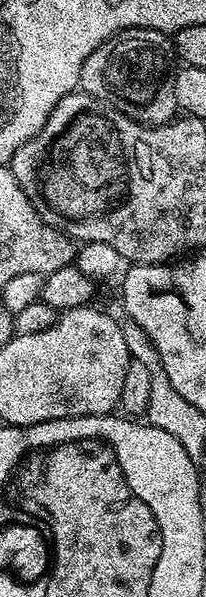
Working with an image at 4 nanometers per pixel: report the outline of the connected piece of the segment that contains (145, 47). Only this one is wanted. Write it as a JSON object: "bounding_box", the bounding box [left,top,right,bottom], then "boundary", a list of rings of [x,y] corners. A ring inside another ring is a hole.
{"bounding_box":[79,29,178,125],"boundary":[[[157,29],[125,31],[103,41],[82,63],[79,92],[90,95],[140,125],[167,125],[177,116],[174,79],[178,68],[172,37]]]}

